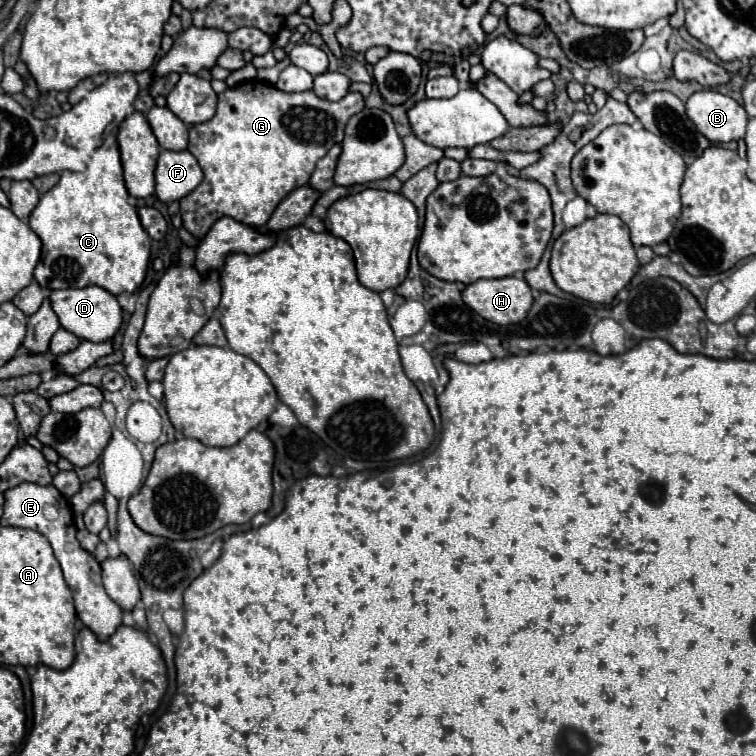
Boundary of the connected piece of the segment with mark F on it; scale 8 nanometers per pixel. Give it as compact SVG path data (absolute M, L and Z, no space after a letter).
M163 150L159 154L157 170L155 170L155 194L161 202L181 200L189 192L193 192L203 180L203 170L197 158L189 150Z

